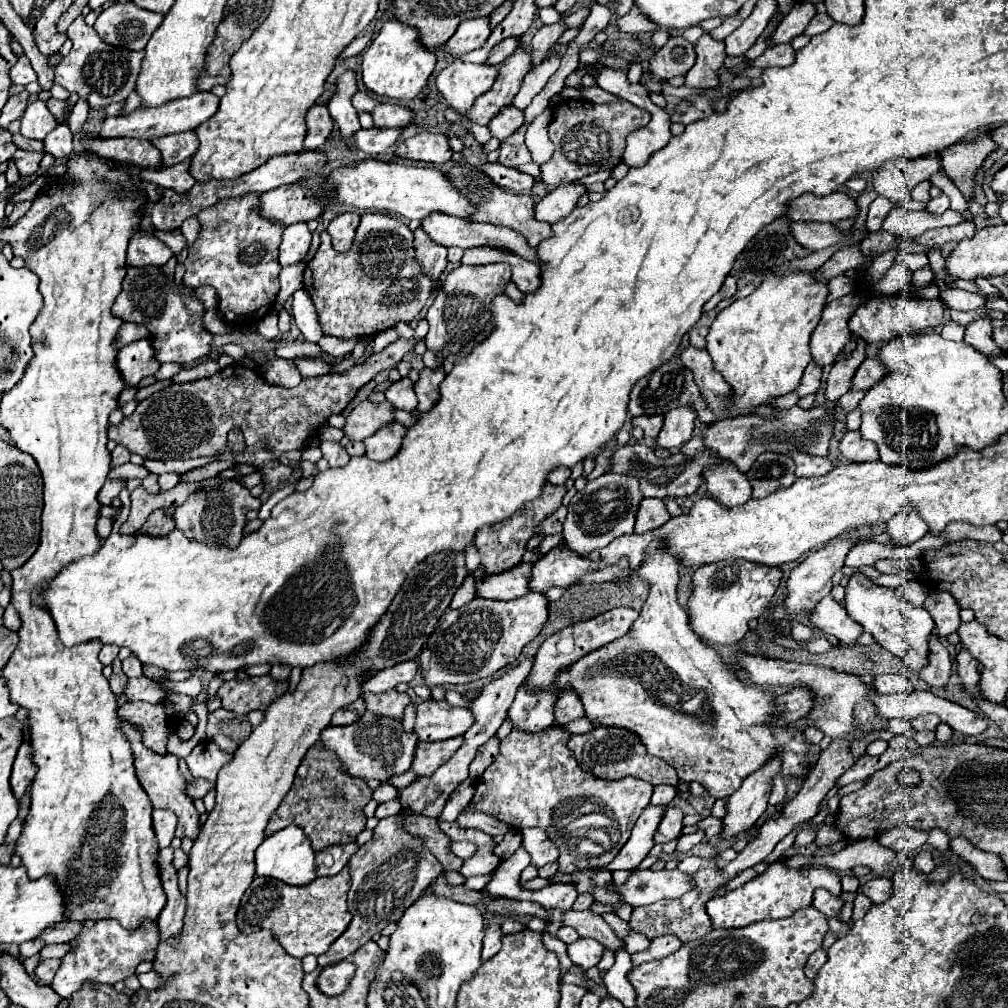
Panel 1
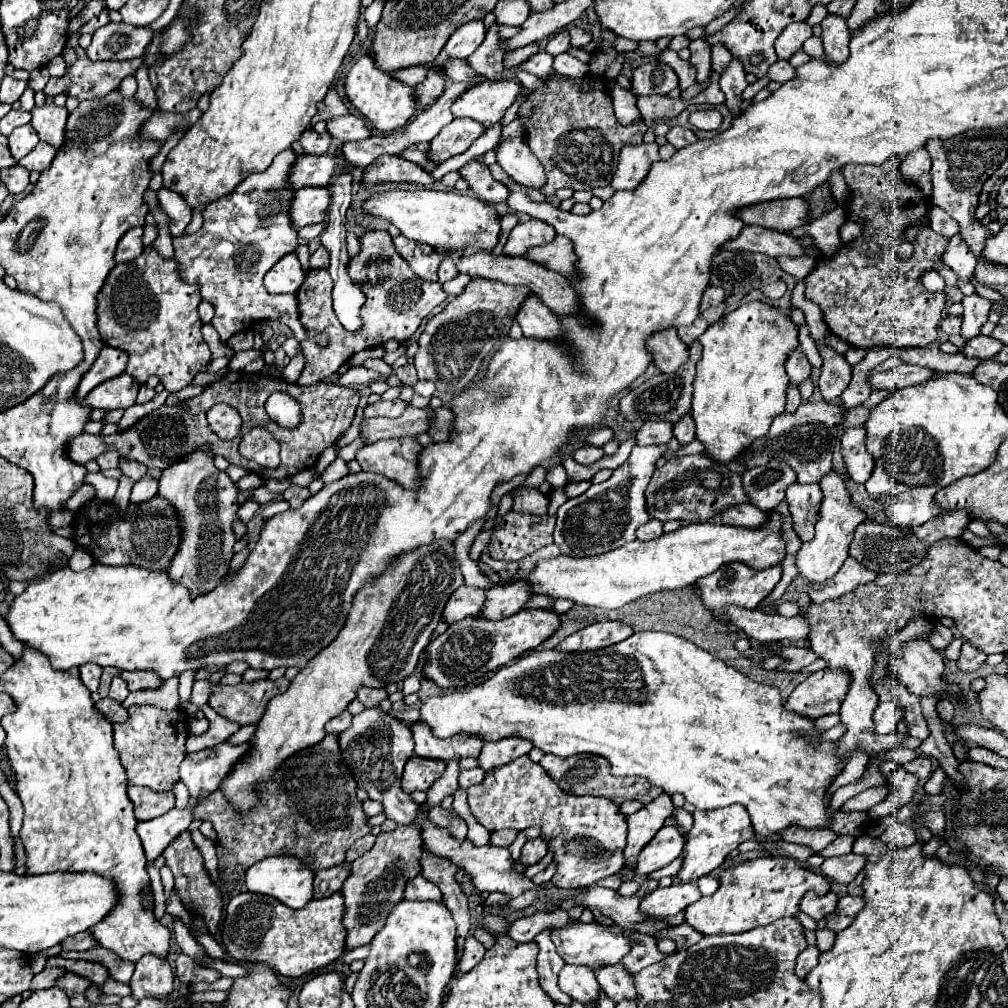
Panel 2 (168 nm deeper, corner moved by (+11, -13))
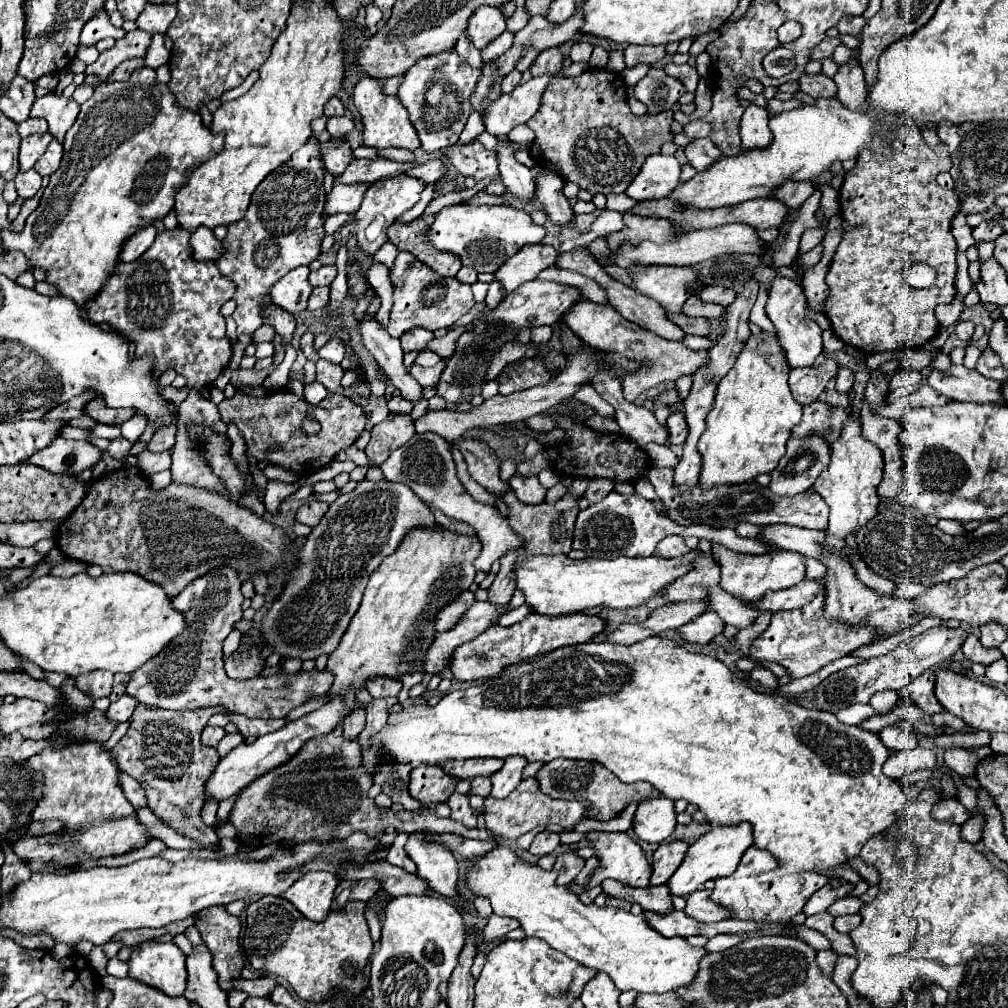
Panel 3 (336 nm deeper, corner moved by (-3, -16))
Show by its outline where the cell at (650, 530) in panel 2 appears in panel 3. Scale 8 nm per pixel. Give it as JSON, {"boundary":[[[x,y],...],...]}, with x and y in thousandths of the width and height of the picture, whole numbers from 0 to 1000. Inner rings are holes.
{"boundary":[[[662,532],[650,544],[650,552],[654,552],[654,554],[672,554],[682,548],[686,548],[686,544],[680,540],[680,536],[676,532]]]}

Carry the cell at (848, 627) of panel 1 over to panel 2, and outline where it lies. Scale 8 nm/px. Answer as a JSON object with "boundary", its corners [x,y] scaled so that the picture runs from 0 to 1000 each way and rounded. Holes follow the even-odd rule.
{"boundary":[[[727,602],[721,606],[721,616],[725,620],[731,620],[731,624],[739,626],[745,634],[751,634],[755,638],[767,638],[767,636],[799,636],[805,628],[805,618],[801,610],[789,610],[789,612],[777,612],[771,608],[757,608],[757,606],[741,606]]]}

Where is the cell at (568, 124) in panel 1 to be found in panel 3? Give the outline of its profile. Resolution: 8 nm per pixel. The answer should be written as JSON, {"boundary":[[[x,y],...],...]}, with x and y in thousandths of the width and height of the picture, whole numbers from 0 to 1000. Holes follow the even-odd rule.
{"boundary":[[[582,67],[574,75],[549,77],[541,87],[539,107],[523,121],[533,133],[527,155],[586,192],[620,190],[630,177],[630,159],[634,171],[642,155],[654,153],[656,145],[668,139],[666,123],[668,111],[630,115],[622,101],[618,75],[596,67]]]}

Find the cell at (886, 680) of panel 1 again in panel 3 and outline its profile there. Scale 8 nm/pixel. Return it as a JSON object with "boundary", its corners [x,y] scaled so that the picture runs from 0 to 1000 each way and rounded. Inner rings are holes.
{"boundary":[[[880,720],[880,722],[876,722],[876,724],[872,726],[872,730],[874,730],[876,738],[878,738],[880,742],[884,742],[884,744],[894,744],[894,746],[896,746],[896,744],[906,744],[906,742],[910,742],[910,736],[908,736],[906,728],[898,726],[898,724],[892,722],[892,720]],[[894,730],[904,730],[906,736],[904,736],[904,734],[894,734]]]}

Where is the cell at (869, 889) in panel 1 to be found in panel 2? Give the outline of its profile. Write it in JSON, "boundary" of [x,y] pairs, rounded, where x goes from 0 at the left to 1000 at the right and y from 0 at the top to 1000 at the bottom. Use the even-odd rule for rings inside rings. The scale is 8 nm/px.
{"boundary":[[[838,888],[832,892],[832,898],[828,902],[828,906],[832,908],[844,908],[848,910],[854,902],[858,900],[858,892],[856,890],[846,890],[846,888]]]}

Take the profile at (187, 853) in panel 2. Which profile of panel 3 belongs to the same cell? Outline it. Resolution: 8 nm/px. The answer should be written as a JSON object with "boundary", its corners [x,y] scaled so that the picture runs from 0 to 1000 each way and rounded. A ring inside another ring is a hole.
{"boundary":[[[207,901],[205,905],[197,905],[195,923],[211,946],[211,960],[217,968],[217,978],[227,986],[231,982],[231,972],[239,970],[243,958],[243,951],[237,947],[239,915],[223,901]]]}

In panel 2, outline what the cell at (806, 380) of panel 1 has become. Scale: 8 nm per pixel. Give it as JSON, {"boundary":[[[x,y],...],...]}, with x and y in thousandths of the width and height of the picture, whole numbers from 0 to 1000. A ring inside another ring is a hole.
{"boundary":[[[793,346],[783,352],[779,366],[781,366],[781,372],[787,382],[795,382],[799,376],[805,374],[805,360],[801,358],[801,354]]]}

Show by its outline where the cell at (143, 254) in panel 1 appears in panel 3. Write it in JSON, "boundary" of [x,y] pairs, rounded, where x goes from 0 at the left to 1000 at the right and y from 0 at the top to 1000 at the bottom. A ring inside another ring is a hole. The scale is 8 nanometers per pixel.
{"boundary":[[[144,224],[142,228],[134,230],[132,234],[126,236],[126,240],[120,244],[120,250],[118,250],[118,258],[120,260],[132,260],[136,258],[142,250],[146,250],[146,246],[152,242],[156,234],[156,228],[152,224]]]}

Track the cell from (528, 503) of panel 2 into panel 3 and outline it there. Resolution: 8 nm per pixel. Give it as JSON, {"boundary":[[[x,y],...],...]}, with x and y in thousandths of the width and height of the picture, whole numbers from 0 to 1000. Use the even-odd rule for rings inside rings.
{"boundary":[[[509,470],[505,480],[507,480],[511,492],[521,500],[537,500],[541,494],[541,484],[535,480],[533,474],[527,476],[527,472]]]}

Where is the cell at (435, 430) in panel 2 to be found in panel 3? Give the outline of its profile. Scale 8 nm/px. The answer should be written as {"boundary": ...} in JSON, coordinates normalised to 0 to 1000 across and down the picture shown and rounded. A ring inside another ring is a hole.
{"boundary":[[[459,437],[453,442],[465,462],[465,470],[471,478],[475,478],[485,490],[499,492],[505,486],[505,480],[495,474],[495,454],[489,450],[489,446],[475,437]]]}

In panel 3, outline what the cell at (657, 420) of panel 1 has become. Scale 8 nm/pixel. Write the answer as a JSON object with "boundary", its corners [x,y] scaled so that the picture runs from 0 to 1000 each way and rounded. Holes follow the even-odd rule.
{"boundary":[[[678,409],[666,411],[662,415],[662,425],[664,425],[664,440],[678,440],[682,437],[684,425],[682,425]]]}

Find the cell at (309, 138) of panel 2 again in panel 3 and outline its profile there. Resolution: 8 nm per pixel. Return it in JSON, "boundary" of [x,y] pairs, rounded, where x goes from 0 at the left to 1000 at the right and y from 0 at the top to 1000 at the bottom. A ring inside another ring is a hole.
{"boundary":[[[328,137],[326,141],[318,143],[320,147],[320,159],[322,159],[322,167],[330,173],[330,177],[338,175],[342,171],[342,167],[352,159],[350,149],[346,147],[346,143],[342,139],[336,137]]]}

